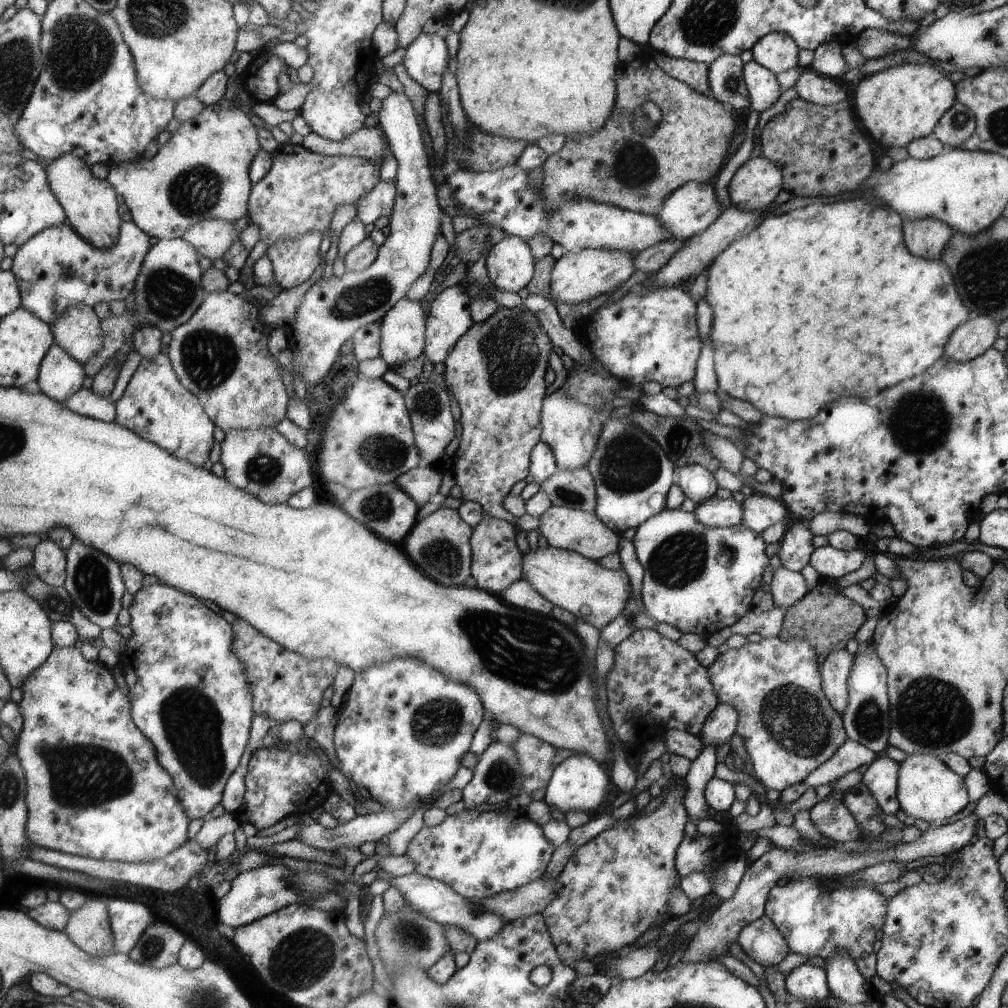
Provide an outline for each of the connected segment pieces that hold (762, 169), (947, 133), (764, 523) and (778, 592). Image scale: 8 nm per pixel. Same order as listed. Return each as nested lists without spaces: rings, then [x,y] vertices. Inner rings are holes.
[[[762,155],[739,166],[728,184],[731,206],[740,210],[766,210],[784,188],[784,174]]]
[[[955,101],[939,120],[933,133],[947,149],[957,149],[960,144],[964,144],[964,140],[968,140],[974,134],[977,126],[978,118],[975,111]]]
[[[753,492],[742,503],[742,526],[761,533],[771,524],[789,520],[790,513],[783,502],[768,494]]]
[[[784,567],[771,570],[771,576],[767,581],[771,586],[774,604],[784,610],[788,610],[808,592],[808,584],[802,574]]]

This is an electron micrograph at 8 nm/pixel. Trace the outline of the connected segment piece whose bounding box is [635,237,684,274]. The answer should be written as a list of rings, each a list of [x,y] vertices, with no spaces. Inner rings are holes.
[[[672,237],[670,240],[645,248],[642,252],[635,254],[635,270],[648,274],[660,271],[660,268],[663,268],[682,246],[684,246],[682,239]]]

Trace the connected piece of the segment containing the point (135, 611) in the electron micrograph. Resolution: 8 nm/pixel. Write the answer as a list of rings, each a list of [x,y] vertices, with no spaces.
[[[160,580],[142,587],[130,608],[134,636],[121,653],[120,664],[130,688],[136,724],[155,745],[160,764],[175,779],[176,792],[188,816],[206,820],[221,803],[227,780],[240,764],[255,718],[247,669],[238,654],[232,652],[232,626],[212,605]]]

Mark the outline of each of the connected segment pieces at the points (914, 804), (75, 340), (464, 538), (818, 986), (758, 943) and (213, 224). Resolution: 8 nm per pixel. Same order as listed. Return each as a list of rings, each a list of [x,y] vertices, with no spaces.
[[[916,753],[907,755],[906,760],[899,762],[899,804],[907,816],[940,825],[968,806],[969,794],[964,777],[948,768],[939,757]]]
[[[83,303],[82,306],[74,305],[72,308],[68,308],[62,316],[53,318],[56,322],[56,326],[53,326],[56,342],[71,353],[72,356],[75,356],[84,364],[90,364],[100,354],[100,350],[104,348],[103,321],[96,314],[93,306],[86,303]]]
[[[442,506],[414,525],[404,540],[404,550],[408,552],[408,556],[412,556],[412,562],[422,572],[426,564],[424,574],[432,577],[432,580],[444,586],[462,586],[470,576],[470,564],[474,559],[470,548],[470,536],[472,528],[458,516],[458,511]]]
[[[805,962],[785,976],[784,986],[791,998],[824,1000],[831,995],[827,970]]]
[[[766,915],[748,924],[737,942],[745,954],[763,967],[780,964],[791,953],[784,934]]]
[[[220,219],[201,220],[190,226],[182,239],[198,249],[200,255],[214,261],[216,258],[222,258],[236,240],[236,228],[232,223]]]

